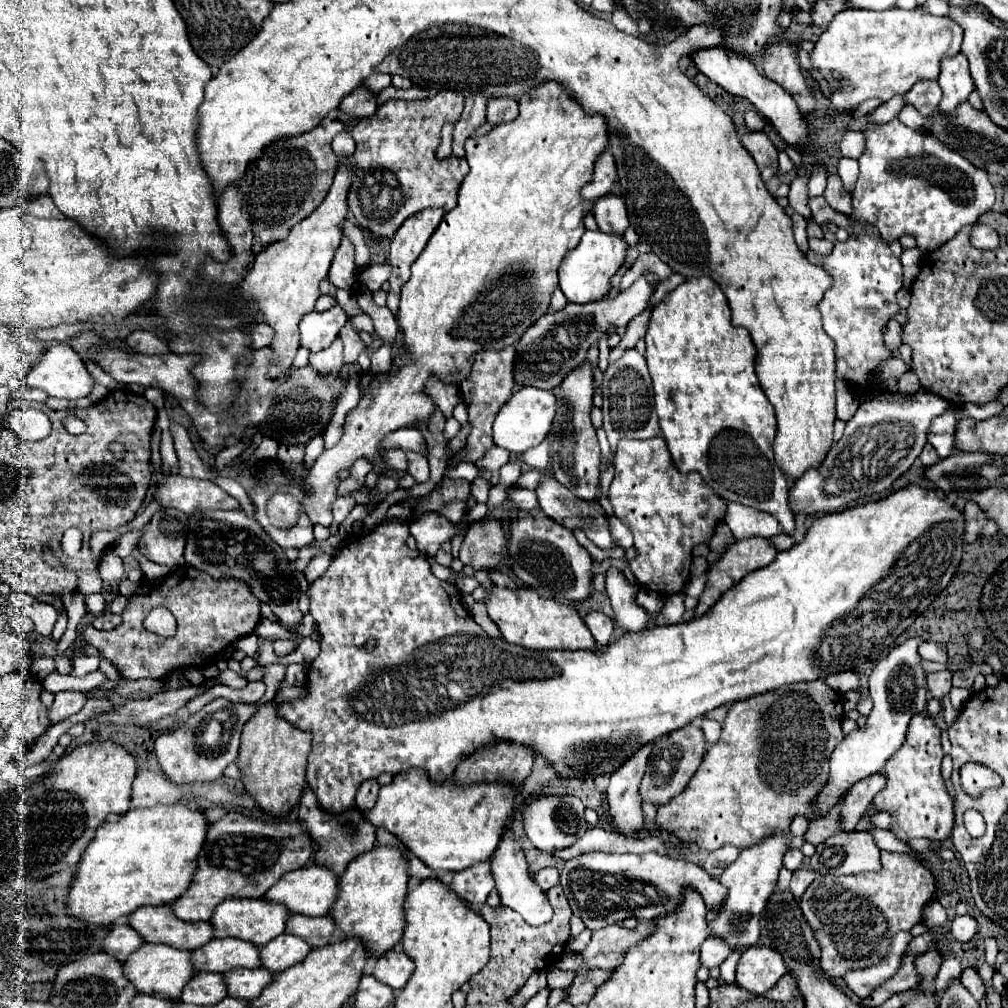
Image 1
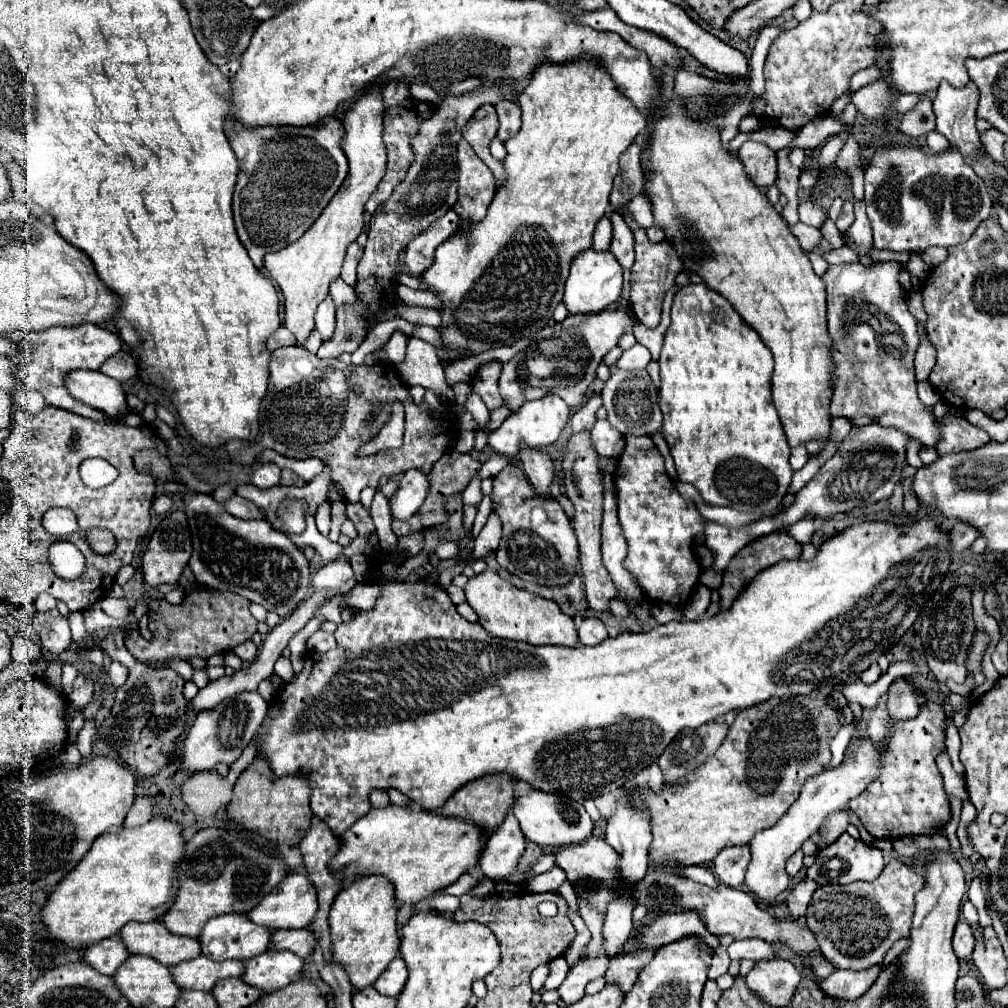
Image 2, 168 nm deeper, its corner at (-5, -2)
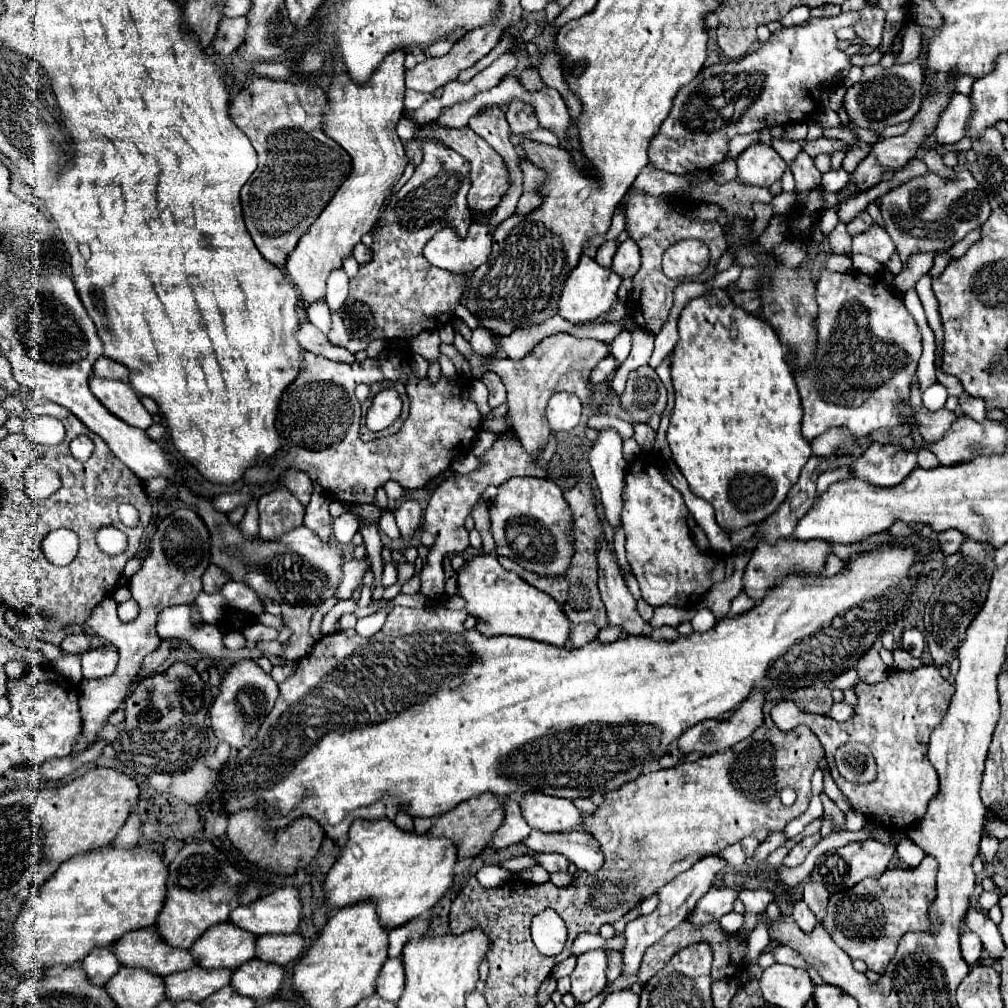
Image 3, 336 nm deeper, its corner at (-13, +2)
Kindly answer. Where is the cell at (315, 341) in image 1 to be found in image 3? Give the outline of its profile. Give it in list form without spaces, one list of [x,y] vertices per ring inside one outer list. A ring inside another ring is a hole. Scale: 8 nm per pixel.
[[[336,269],[330,273],[326,281],[326,303],[330,311],[340,309],[348,295],[348,275],[342,269]]]

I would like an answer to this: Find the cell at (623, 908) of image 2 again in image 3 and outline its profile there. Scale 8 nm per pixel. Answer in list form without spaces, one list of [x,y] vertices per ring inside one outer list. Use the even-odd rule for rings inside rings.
[[[608,949],[588,951],[578,957],[578,965],[570,975],[572,987],[570,993],[576,1005],[588,1003],[594,995],[598,995],[606,985],[606,953]]]

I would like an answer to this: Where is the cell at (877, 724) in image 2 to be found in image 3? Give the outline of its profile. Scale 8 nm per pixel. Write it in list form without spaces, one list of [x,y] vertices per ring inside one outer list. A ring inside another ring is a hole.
[[[922,665],[914,671],[890,671],[888,677],[876,685],[858,683],[854,687],[858,703],[848,721],[836,723],[826,715],[806,715],[794,705],[794,701],[780,701],[772,707],[772,719],[780,729],[793,729],[797,725],[810,725],[818,735],[830,765],[830,773],[840,787],[840,791],[852,803],[852,809],[860,811],[868,821],[880,819],[884,827],[894,831],[906,831],[918,823],[934,793],[938,793],[938,775],[932,769],[926,749],[930,733],[946,715],[950,699],[954,695],[954,685],[944,679],[936,665]],[[848,741],[866,743],[878,765],[878,779],[868,785],[856,785],[842,779],[834,765],[834,753],[840,745]]]

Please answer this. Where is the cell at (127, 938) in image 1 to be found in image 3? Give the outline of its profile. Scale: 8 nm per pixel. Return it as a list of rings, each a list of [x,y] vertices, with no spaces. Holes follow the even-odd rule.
[[[106,947],[90,951],[90,955],[82,961],[82,969],[92,985],[104,985],[120,969],[120,963],[114,957],[112,947]]]

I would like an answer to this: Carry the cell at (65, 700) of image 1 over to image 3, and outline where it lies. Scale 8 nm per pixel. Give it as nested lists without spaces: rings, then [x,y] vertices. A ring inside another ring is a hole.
[[[114,645],[82,653],[82,673],[86,679],[106,677],[114,673],[116,665],[118,665],[118,649]]]

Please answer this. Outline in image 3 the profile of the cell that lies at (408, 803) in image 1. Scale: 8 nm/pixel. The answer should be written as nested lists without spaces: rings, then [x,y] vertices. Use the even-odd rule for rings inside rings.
[[[358,819],[350,827],[350,839],[340,859],[334,863],[334,867],[324,879],[324,899],[326,899],[326,905],[330,905],[330,913],[348,905],[358,905],[360,901],[372,901],[378,909],[382,927],[386,929],[402,927],[408,921],[426,913],[430,907],[434,907],[442,899],[446,889],[452,885],[454,865],[456,865],[454,843],[446,837],[404,833],[392,821],[386,821],[386,819],[378,819],[378,821]]]

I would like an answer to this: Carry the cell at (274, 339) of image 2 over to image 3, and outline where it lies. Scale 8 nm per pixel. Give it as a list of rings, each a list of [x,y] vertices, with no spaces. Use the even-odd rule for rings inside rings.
[[[304,321],[298,329],[298,341],[300,345],[306,349],[306,351],[312,351],[312,353],[318,353],[318,355],[324,355],[332,361],[342,361],[342,363],[354,363],[354,355],[348,353],[346,349],[342,347],[336,347],[328,341],[328,337],[324,333],[320,333],[312,323]]]

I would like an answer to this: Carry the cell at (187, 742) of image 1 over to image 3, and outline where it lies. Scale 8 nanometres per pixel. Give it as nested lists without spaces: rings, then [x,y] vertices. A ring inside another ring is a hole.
[[[238,661],[234,663],[220,685],[220,693],[210,709],[210,719],[212,719],[212,729],[218,741],[228,741],[232,749],[242,749],[254,739],[254,733],[258,731],[258,725],[262,719],[270,713],[274,707],[274,701],[278,697],[278,685],[276,681],[266,675],[256,661]]]

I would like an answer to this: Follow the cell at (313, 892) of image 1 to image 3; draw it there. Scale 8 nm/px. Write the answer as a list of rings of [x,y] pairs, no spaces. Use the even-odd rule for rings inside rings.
[[[284,887],[272,895],[260,897],[254,903],[240,905],[228,921],[252,935],[268,933],[296,933],[300,923],[300,895],[296,887]]]

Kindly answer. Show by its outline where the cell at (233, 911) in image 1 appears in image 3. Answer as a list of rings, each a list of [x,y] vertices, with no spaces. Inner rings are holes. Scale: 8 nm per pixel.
[[[234,925],[210,927],[192,947],[190,953],[198,967],[204,969],[238,969],[254,959],[254,939]]]

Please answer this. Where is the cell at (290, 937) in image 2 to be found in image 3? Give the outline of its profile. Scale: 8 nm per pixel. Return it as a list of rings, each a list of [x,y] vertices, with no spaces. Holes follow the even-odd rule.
[[[298,933],[292,935],[270,935],[258,937],[256,941],[256,959],[276,965],[288,965],[296,961],[304,951],[304,939]]]

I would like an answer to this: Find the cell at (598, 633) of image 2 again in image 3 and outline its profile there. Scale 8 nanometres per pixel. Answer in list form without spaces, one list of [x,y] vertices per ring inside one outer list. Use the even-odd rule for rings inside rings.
[[[590,623],[576,625],[576,627],[570,629],[570,639],[568,639],[566,647],[572,647],[572,649],[584,647],[586,643],[590,643],[590,641],[596,639],[596,633],[598,633],[598,627],[596,625],[590,625]]]

